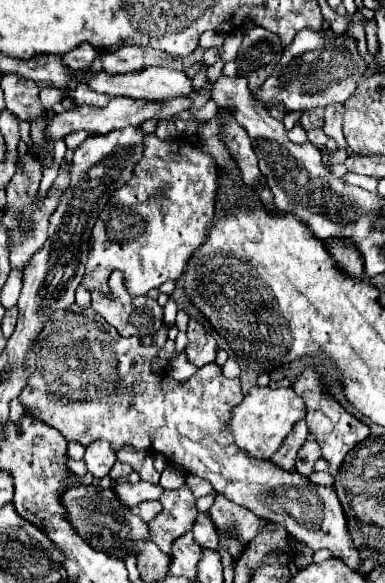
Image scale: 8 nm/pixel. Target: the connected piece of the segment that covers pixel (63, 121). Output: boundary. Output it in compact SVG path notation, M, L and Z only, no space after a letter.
M116 96L108 102L106 108L92 108L92 106L76 106L70 110L64 110L60 114L52 114L48 116L50 126L46 126L46 136L56 142L66 138L72 132L84 130L90 136L94 134L108 134L112 130L122 130L126 126L140 126L146 120L172 120L178 112L192 108L192 98L176 98L170 102L148 102L148 100L136 100L136 98L128 98L128 96Z

